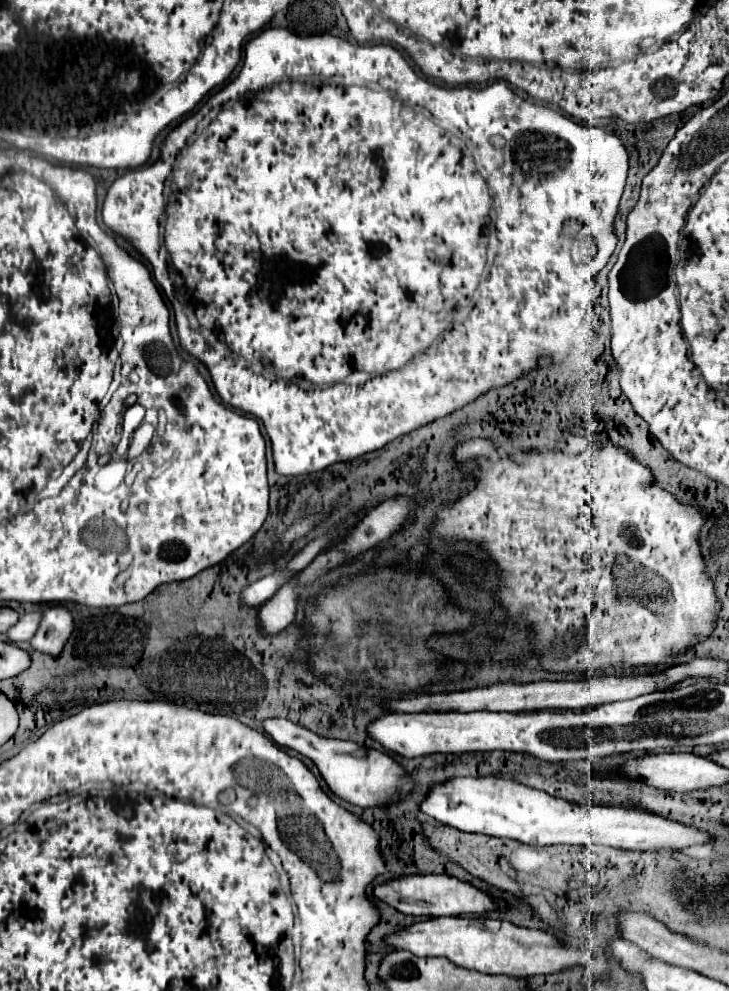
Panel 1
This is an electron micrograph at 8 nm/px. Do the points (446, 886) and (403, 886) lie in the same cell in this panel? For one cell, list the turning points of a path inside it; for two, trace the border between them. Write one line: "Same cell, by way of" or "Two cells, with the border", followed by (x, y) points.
Same cell, by way of (424, 883)

